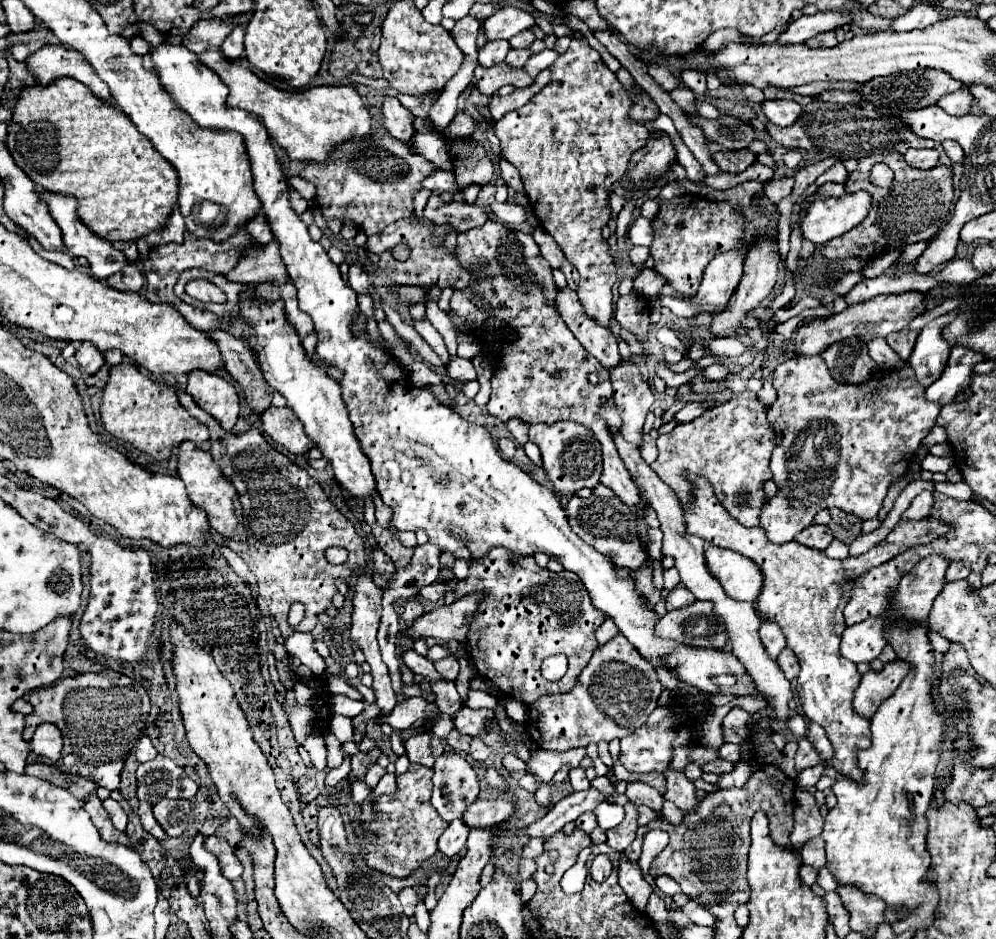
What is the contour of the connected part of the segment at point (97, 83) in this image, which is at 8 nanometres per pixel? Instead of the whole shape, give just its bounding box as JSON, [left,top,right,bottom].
[27,44,111,104]

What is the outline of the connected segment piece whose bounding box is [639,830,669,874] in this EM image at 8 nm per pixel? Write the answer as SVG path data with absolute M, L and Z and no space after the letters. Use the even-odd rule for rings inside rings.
M649 830L643 838L643 854L639 858L639 868L643 874L647 874L651 862L655 860L655 856L667 846L669 842L669 834L663 830Z

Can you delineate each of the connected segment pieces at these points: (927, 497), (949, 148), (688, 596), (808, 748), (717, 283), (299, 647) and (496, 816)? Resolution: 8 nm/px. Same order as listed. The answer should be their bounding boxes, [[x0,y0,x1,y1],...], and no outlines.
[[903,492,933,520],[941,140,963,162],[667,584,695,610],[795,738,819,774],[691,250,747,304],[285,632,325,676],[463,794,515,828]]

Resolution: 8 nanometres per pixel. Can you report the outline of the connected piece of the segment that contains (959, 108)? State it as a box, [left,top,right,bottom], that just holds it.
[937,88,973,116]

